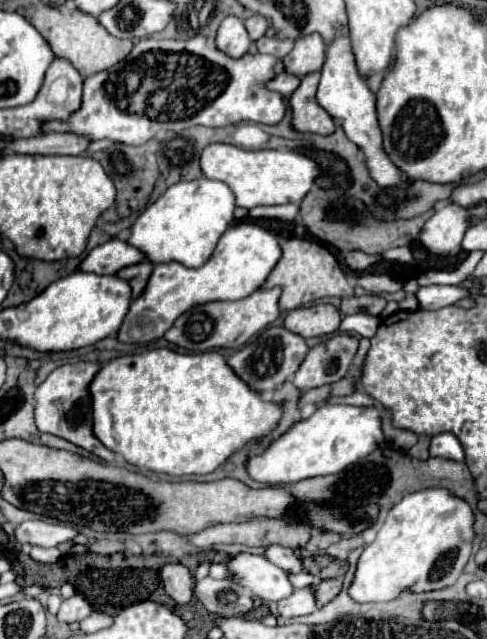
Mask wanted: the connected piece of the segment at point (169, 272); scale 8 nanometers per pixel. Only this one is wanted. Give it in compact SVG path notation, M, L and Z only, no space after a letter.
M238 223L232 225L218 241L212 257L196 269L188 269L176 261L154 265L146 289L138 299L130 303L130 309L116 333L124 343L148 343L160 339L168 327L190 307L210 301L234 301L244 299L256 291L272 267L280 259L278 237L260 225Z

